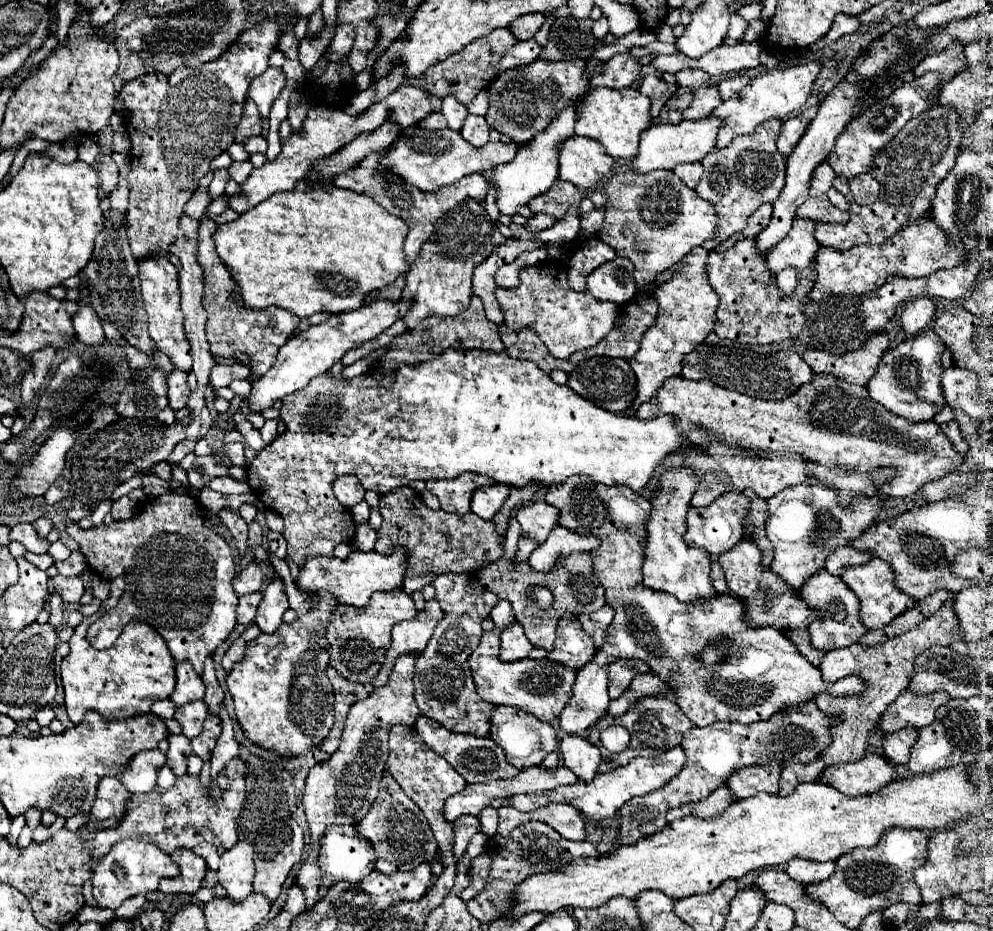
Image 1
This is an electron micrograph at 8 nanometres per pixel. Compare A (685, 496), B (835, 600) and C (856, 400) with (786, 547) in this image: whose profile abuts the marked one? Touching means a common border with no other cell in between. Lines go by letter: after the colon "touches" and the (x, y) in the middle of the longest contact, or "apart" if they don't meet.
A: apart
B: touches (809, 576)
C: touches (792, 485)

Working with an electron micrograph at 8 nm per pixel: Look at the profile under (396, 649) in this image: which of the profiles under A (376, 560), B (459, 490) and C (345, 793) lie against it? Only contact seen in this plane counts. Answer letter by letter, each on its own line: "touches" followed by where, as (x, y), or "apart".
A: apart
B: apart
C: touches (393, 667)

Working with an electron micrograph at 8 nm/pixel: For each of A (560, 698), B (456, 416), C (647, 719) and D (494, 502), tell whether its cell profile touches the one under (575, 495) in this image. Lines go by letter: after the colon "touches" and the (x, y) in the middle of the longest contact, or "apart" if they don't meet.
A: touches (571, 695)
B: touches (596, 481)
C: touches (685, 713)
D: apart

